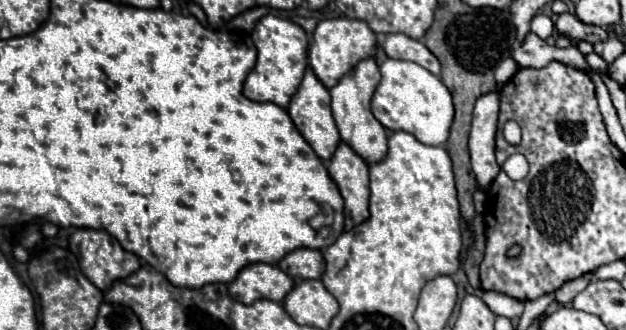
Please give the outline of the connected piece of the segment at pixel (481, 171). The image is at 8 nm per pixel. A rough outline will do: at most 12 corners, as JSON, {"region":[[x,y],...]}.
{"region":[[498,94],[474,106],[468,150],[480,188],[500,172],[494,158]]}

